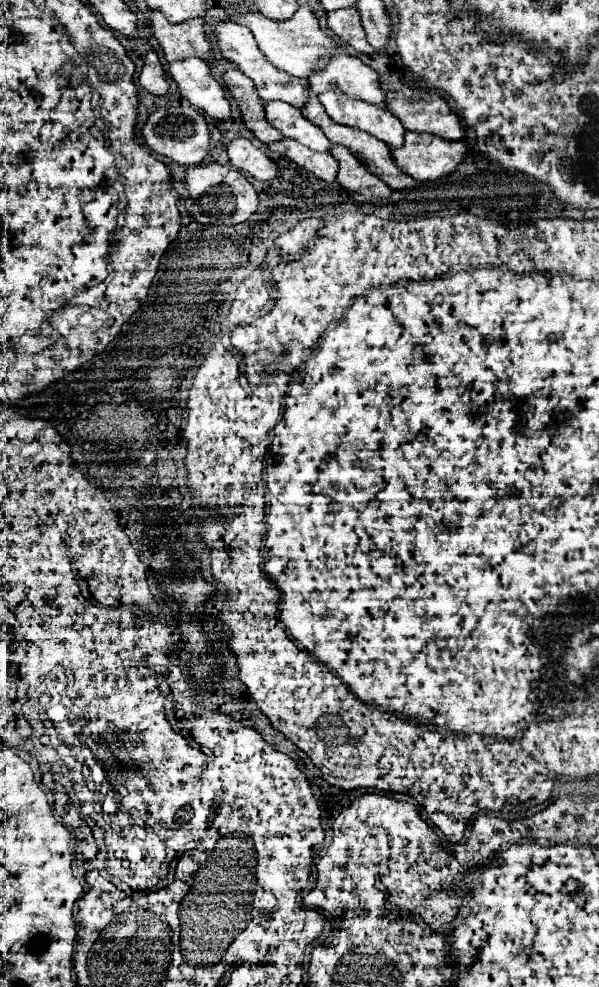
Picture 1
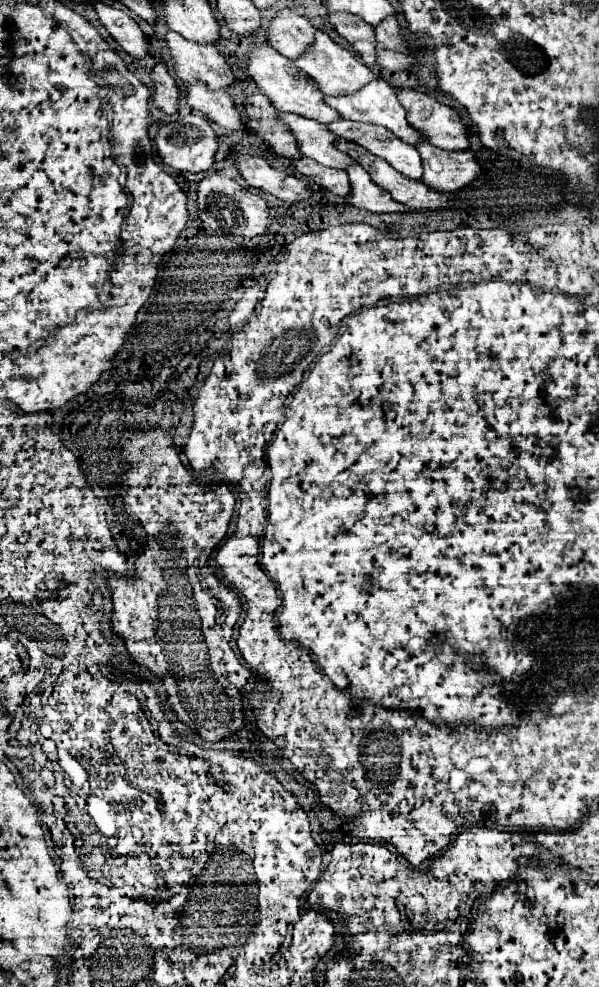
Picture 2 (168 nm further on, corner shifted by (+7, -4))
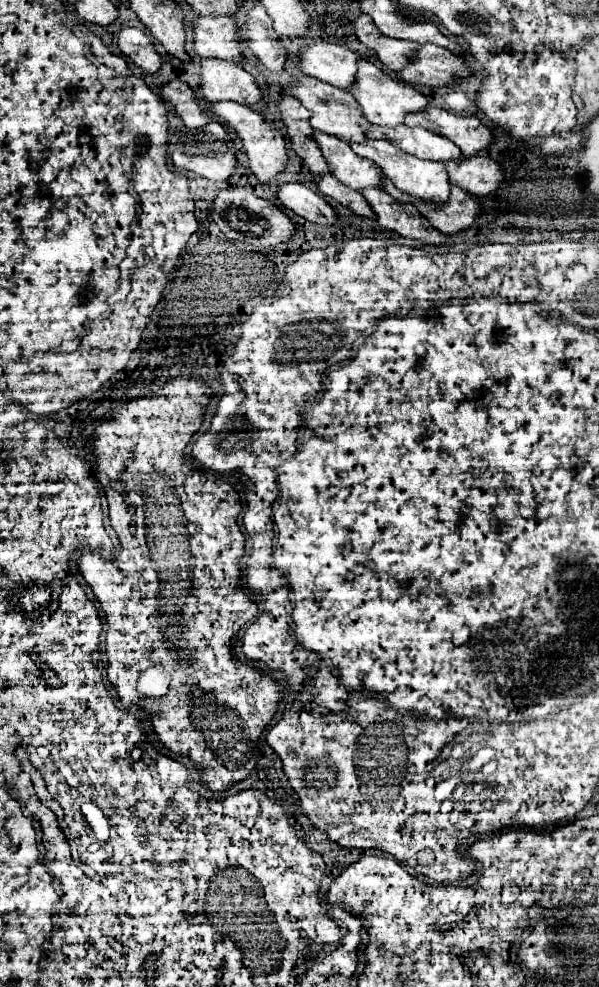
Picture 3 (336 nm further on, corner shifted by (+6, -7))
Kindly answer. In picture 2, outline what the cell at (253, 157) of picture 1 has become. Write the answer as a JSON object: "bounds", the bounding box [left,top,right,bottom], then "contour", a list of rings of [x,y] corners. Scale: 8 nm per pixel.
{"bounds":[238,155,310,203],"contour":[[[240,155],[238,169],[244,181],[260,191],[266,191],[286,203],[302,201],[310,195],[308,183],[304,179],[296,179],[286,171],[272,169],[262,157],[258,155]]]}

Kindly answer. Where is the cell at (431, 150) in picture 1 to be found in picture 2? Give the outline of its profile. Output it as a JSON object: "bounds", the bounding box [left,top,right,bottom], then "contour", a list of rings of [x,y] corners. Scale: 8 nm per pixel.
{"bounds":[416,143,480,193],"contour":[[[430,143],[416,145],[422,157],[422,183],[440,193],[452,193],[478,177],[480,167],[472,151],[444,151]]]}

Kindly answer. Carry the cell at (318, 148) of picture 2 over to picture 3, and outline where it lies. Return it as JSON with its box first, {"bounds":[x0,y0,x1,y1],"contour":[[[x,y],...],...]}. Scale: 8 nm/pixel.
{"bounds":[315,132,383,190],"contour":[[[315,132],[315,140],[327,158],[333,176],[353,190],[363,188],[381,188],[383,186],[383,170],[375,166],[375,162],[357,156],[349,142],[343,142],[335,136]]]}

